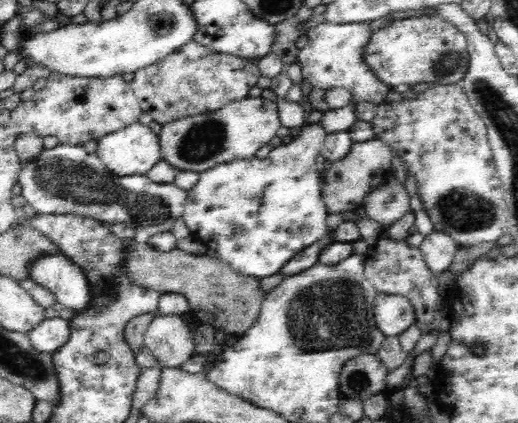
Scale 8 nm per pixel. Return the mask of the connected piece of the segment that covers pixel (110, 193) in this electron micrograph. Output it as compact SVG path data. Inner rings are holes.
M57 145L55 149L46 149L33 163L22 161L18 182L21 185L22 196L28 204L43 215L81 215L84 218L95 219L106 225L123 223L125 227L159 227L159 231L172 228L174 221L182 217L183 203L188 192L177 187L174 183L155 183L146 175L119 176L111 173L100 162L96 153L87 153L85 147L71 145Z

